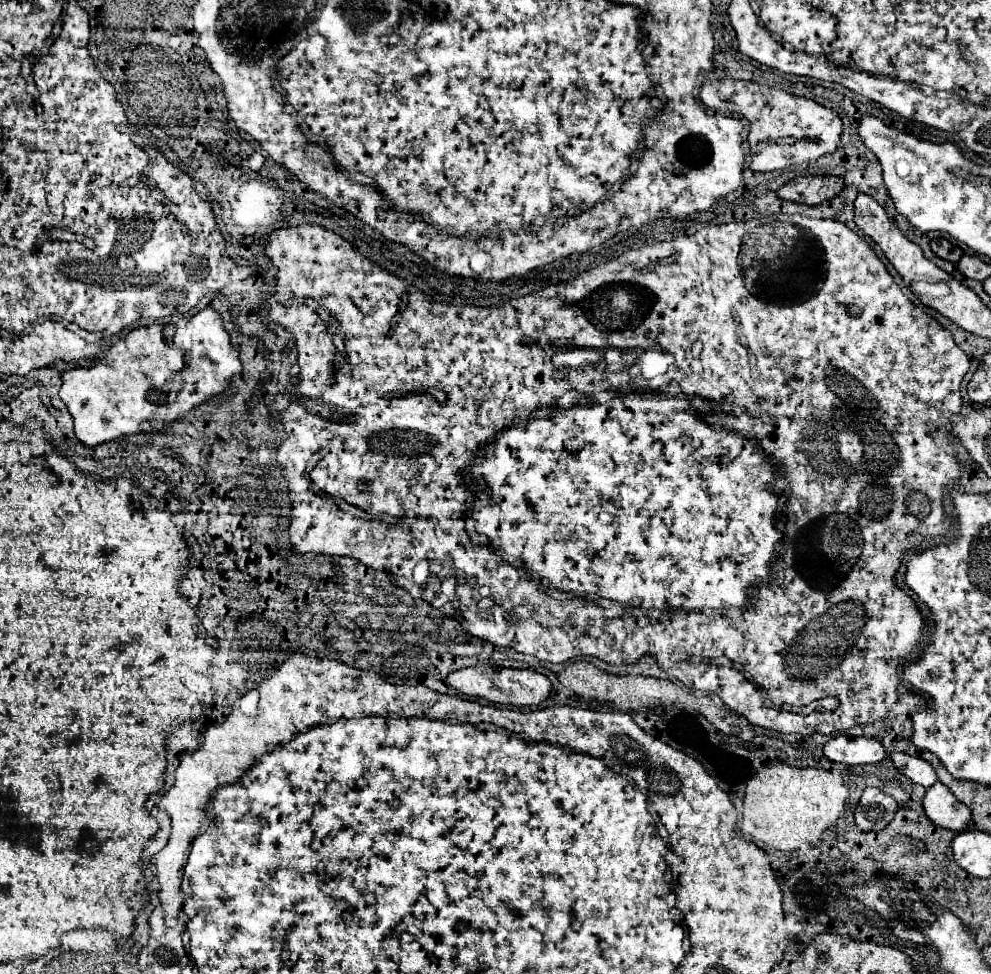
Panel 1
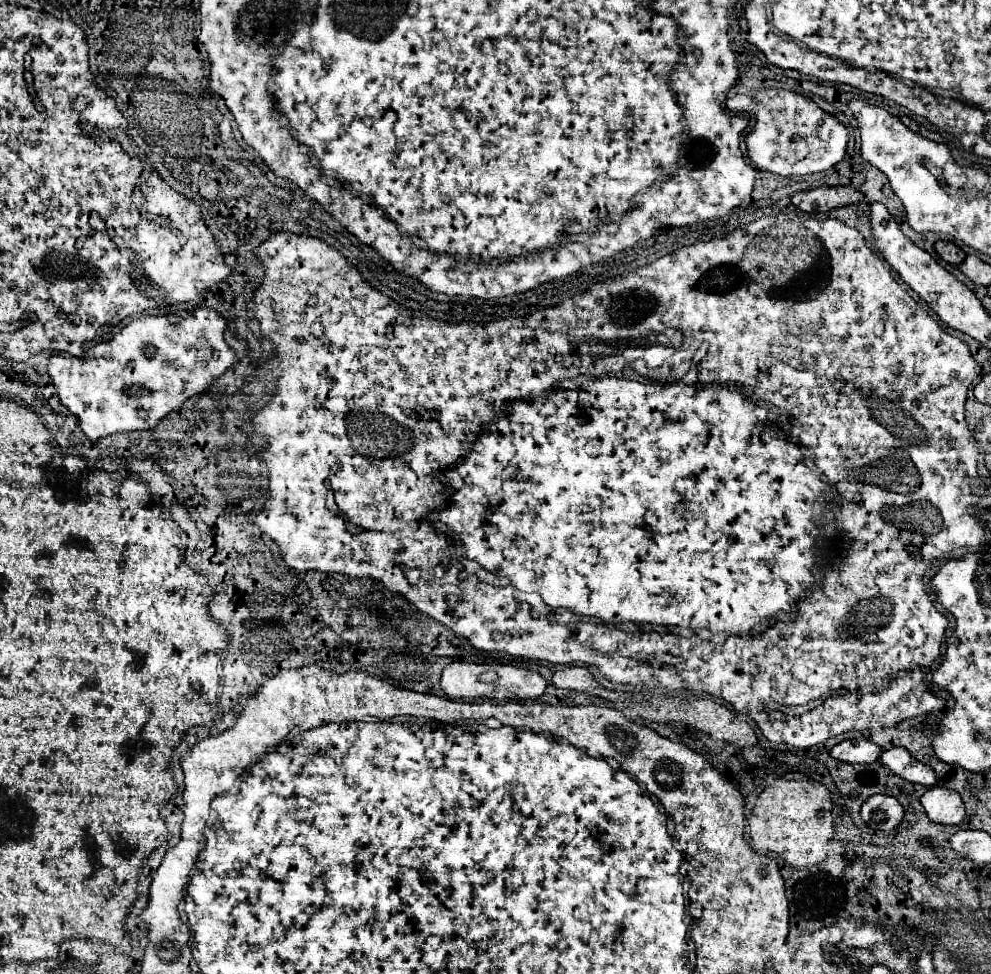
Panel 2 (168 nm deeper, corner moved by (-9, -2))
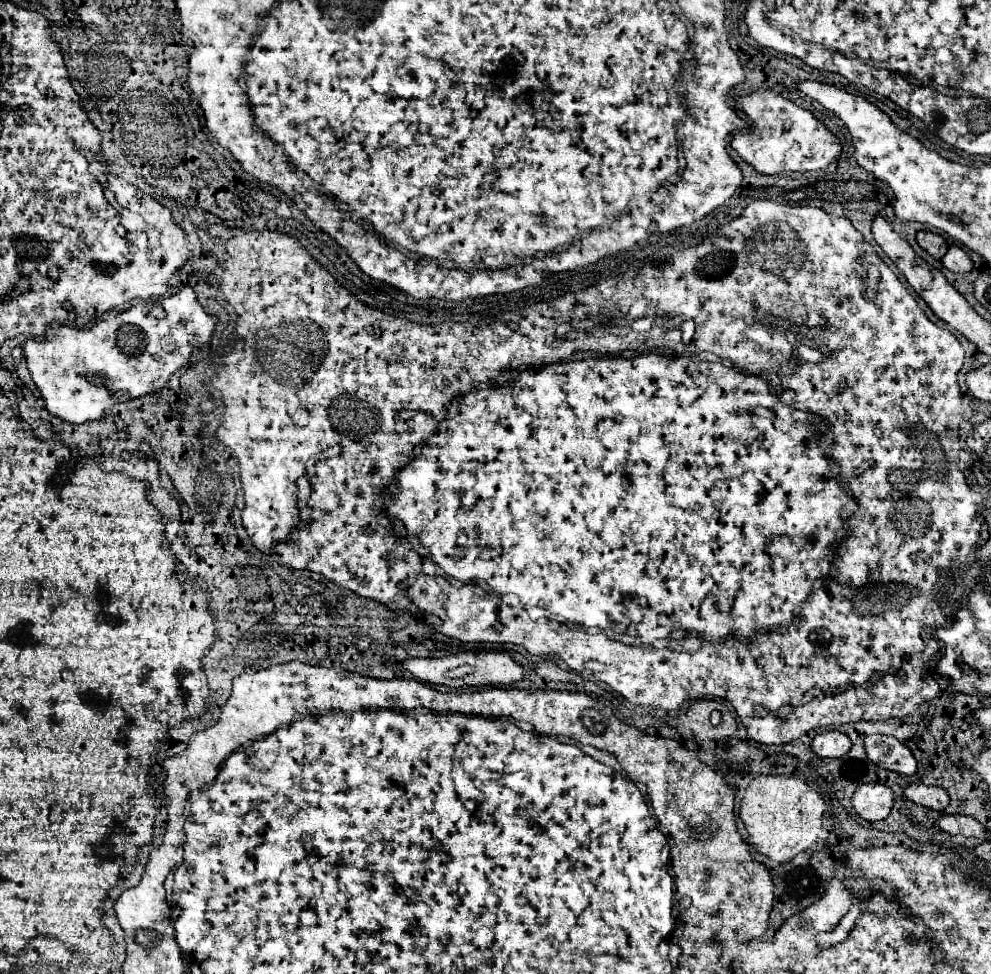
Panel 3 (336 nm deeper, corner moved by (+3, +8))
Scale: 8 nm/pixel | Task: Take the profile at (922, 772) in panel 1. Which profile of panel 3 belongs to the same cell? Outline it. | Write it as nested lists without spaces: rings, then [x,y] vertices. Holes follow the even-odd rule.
[[[867,735],[865,737],[867,757],[887,771],[913,775],[917,771],[917,761],[907,745],[887,735]]]

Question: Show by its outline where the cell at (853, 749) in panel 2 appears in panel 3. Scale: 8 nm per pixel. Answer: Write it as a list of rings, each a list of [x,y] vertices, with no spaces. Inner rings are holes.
[[[829,731],[829,733],[819,733],[815,735],[811,749],[819,755],[819,757],[829,757],[829,759],[839,759],[843,755],[847,755],[847,751],[851,749],[851,741],[847,735],[839,733],[839,731]]]

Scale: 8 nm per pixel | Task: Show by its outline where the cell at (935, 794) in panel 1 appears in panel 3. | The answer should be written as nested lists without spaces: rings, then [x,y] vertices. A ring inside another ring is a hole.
[[[909,785],[905,787],[903,795],[907,799],[911,799],[917,805],[935,809],[935,811],[943,811],[949,805],[949,795],[945,789],[941,787],[927,787],[927,785]]]

